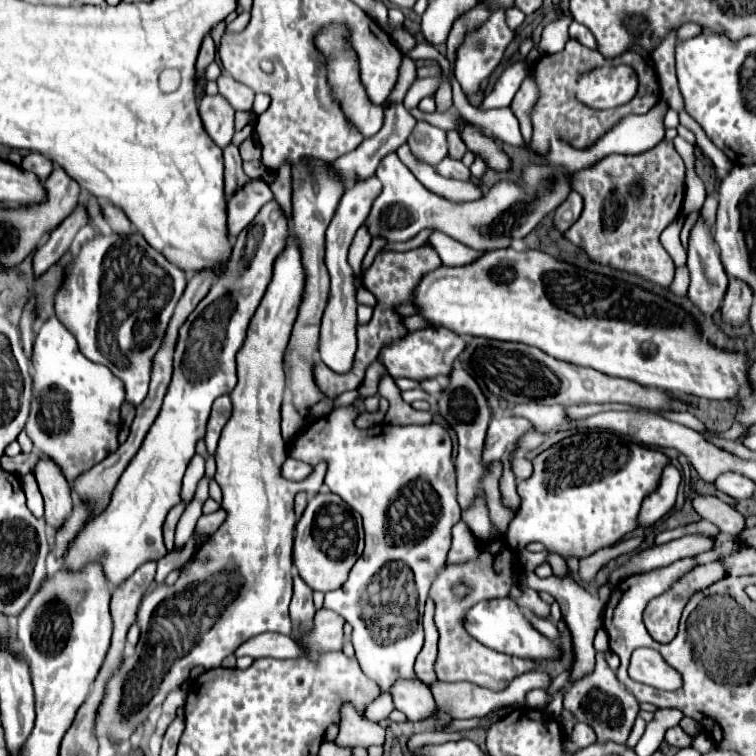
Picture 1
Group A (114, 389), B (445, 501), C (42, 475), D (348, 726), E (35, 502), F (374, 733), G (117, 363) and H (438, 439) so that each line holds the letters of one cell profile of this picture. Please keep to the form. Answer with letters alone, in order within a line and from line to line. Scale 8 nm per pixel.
A
B H
C
D F
E
G

